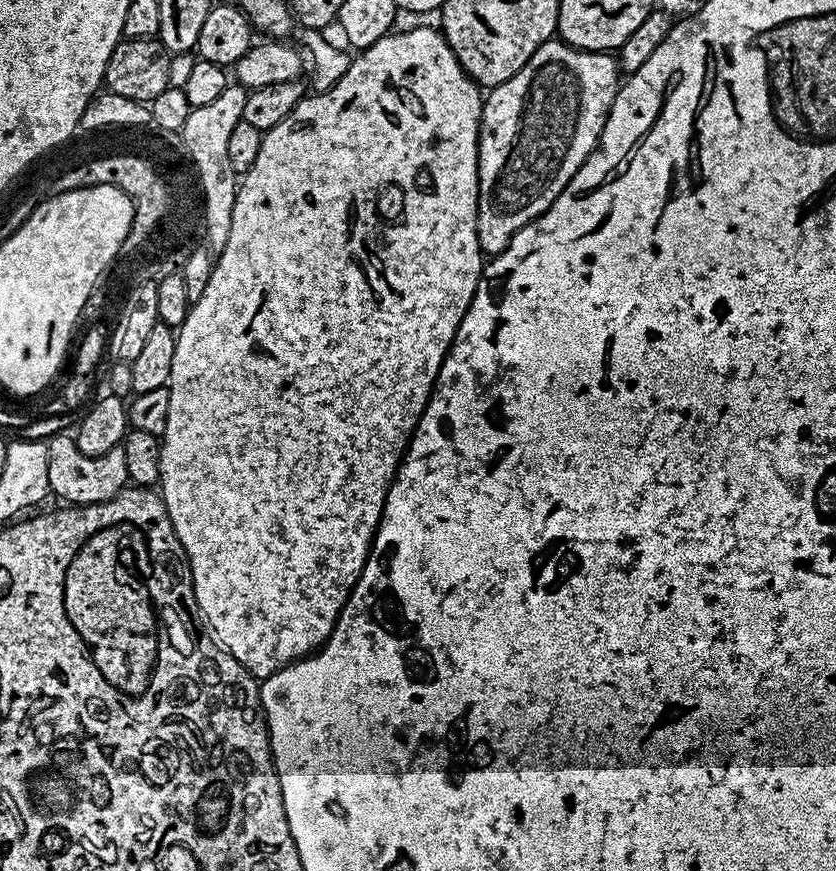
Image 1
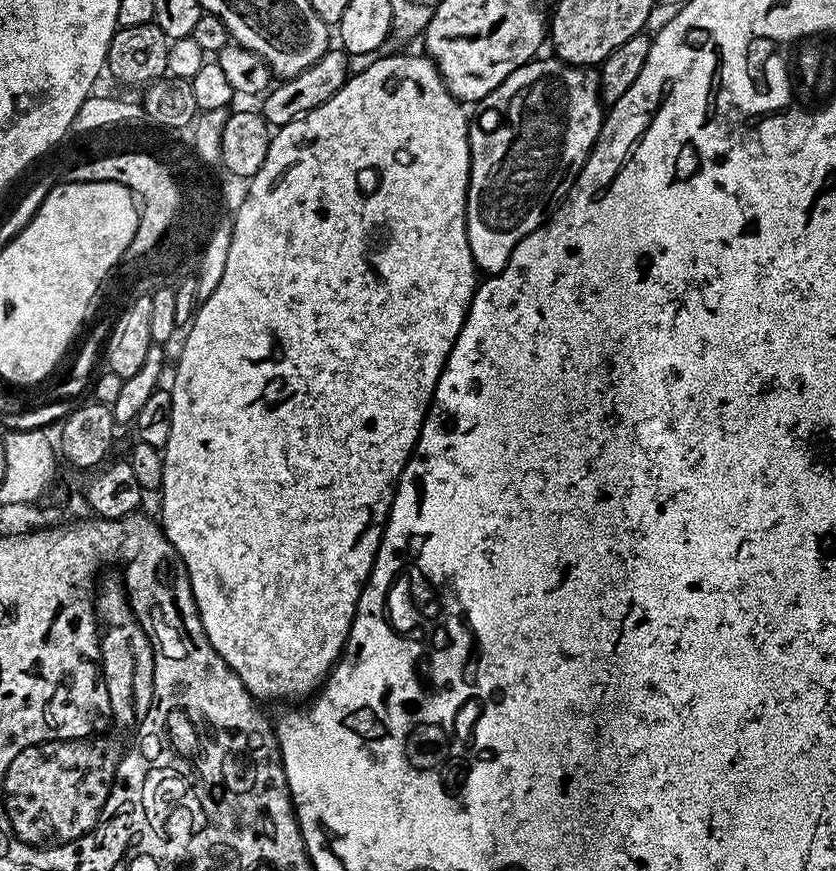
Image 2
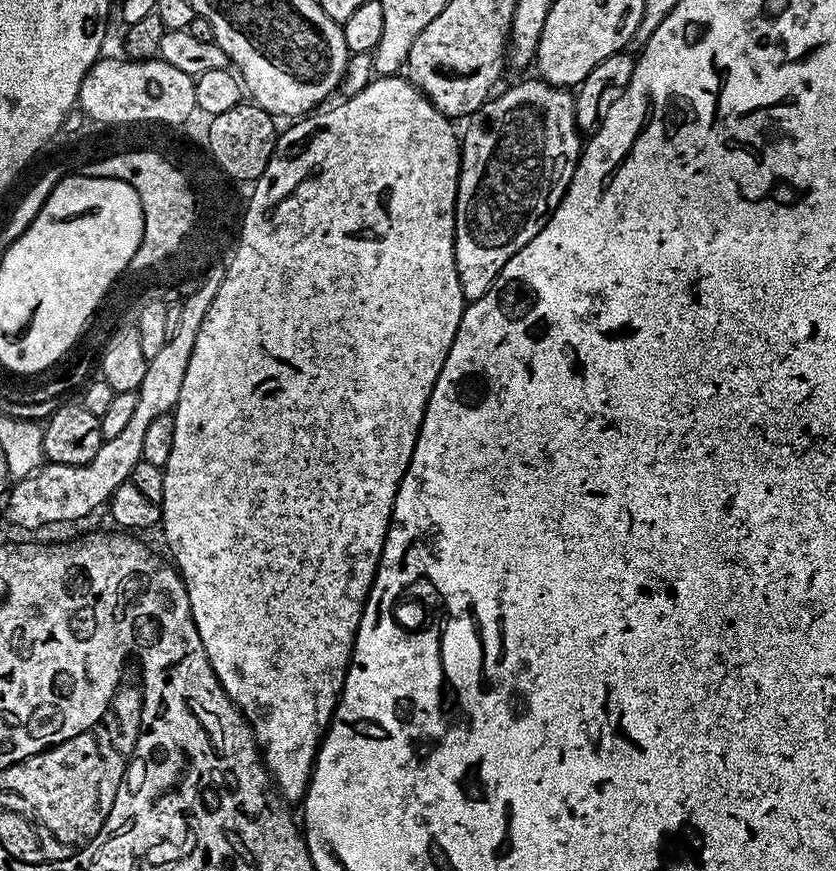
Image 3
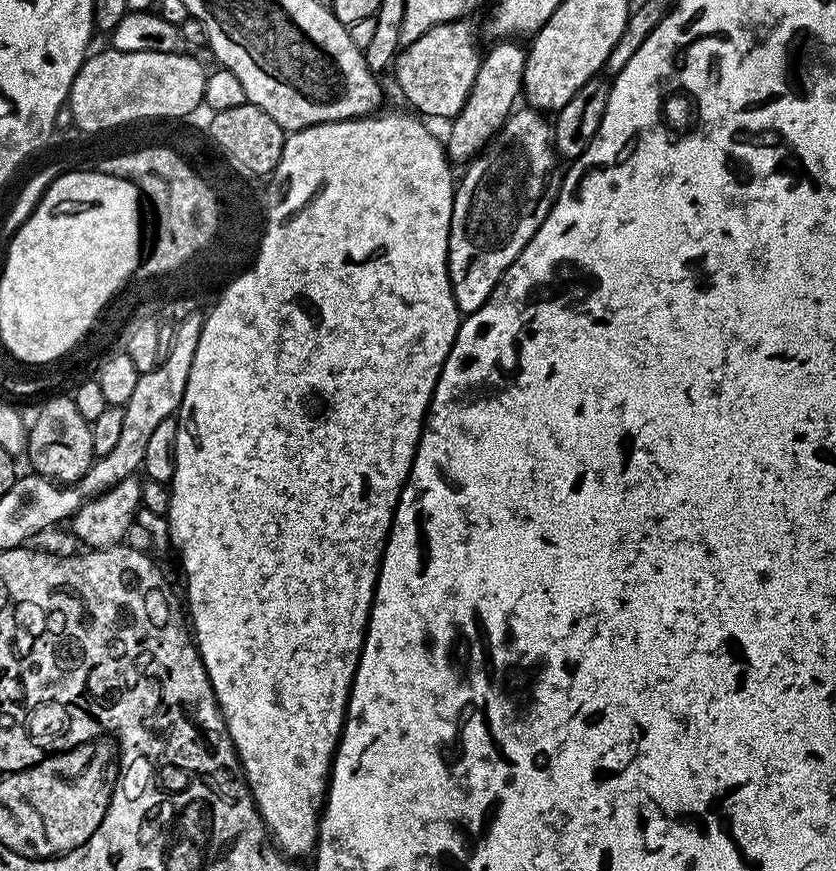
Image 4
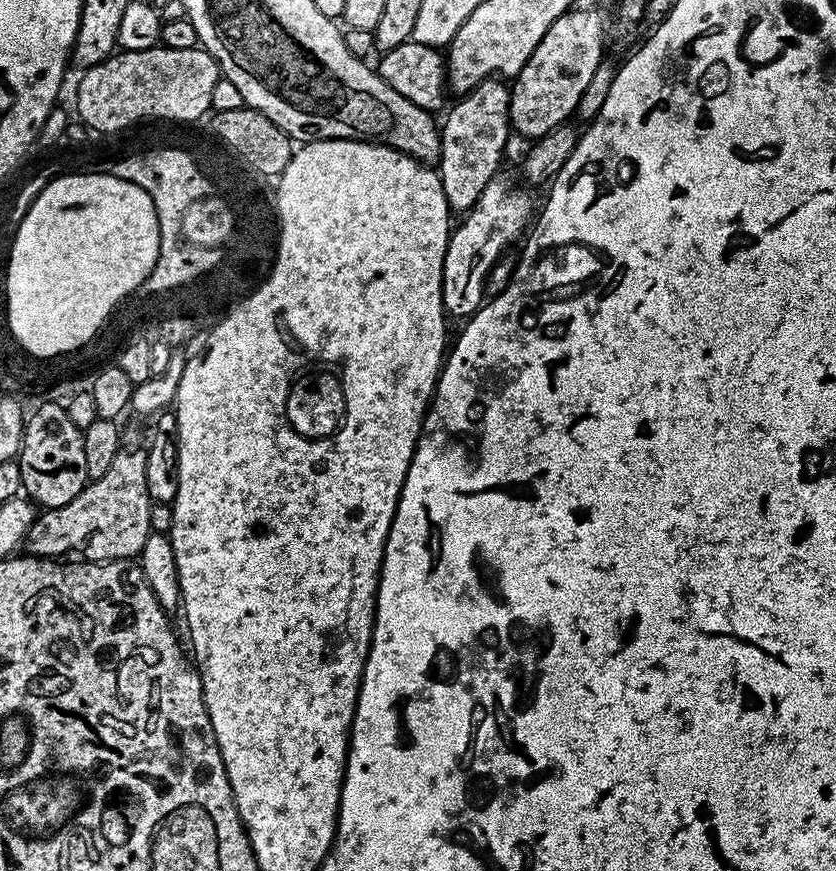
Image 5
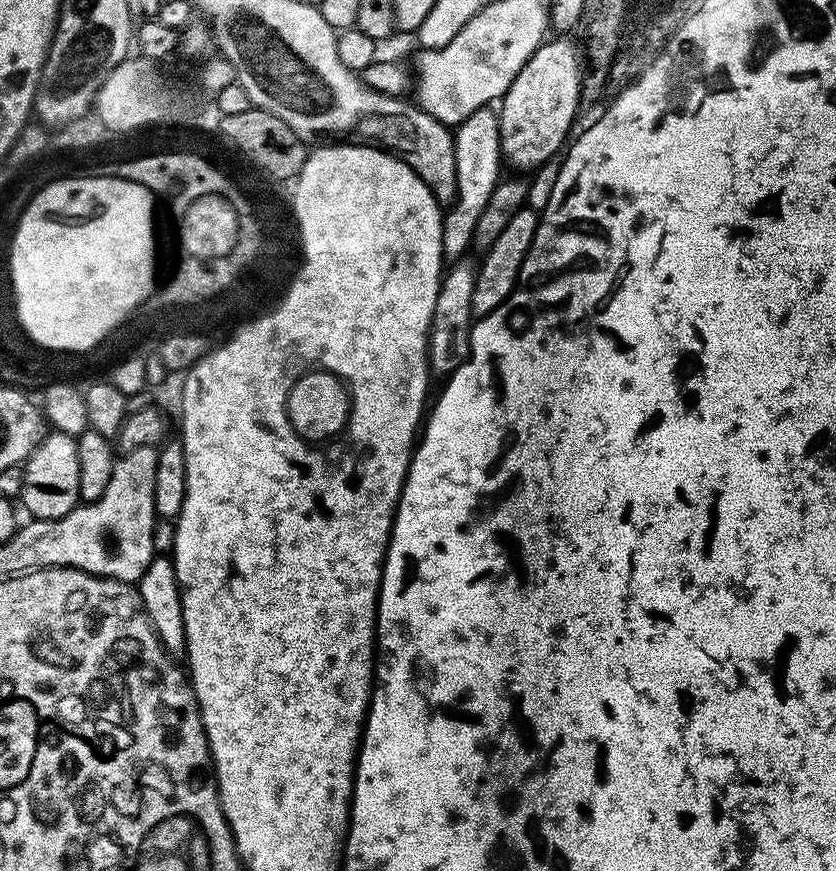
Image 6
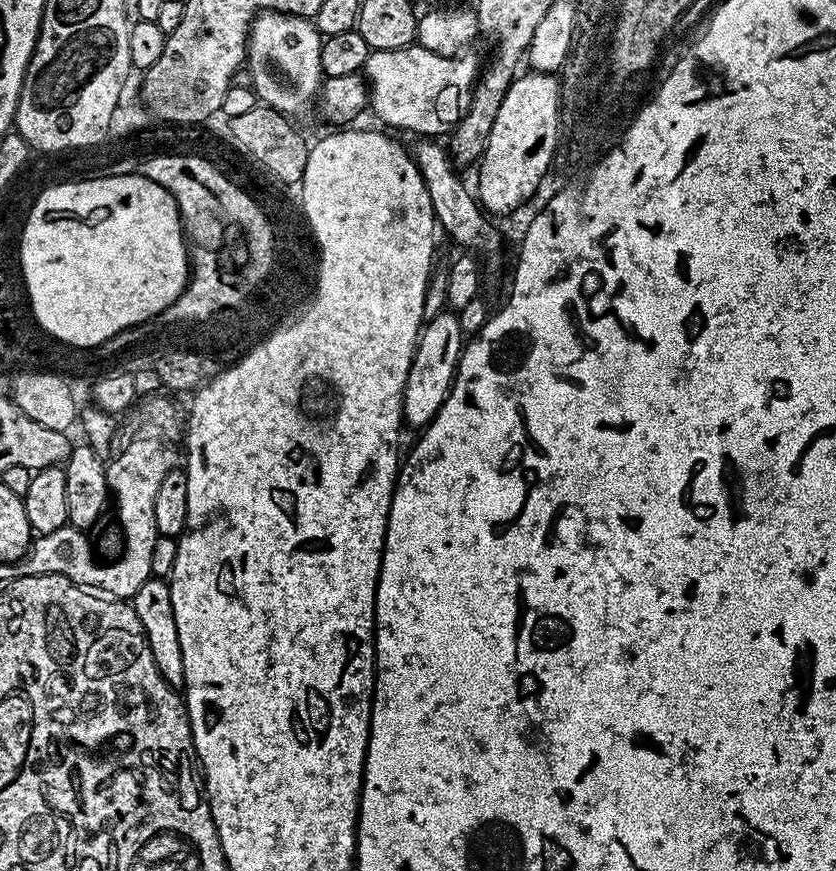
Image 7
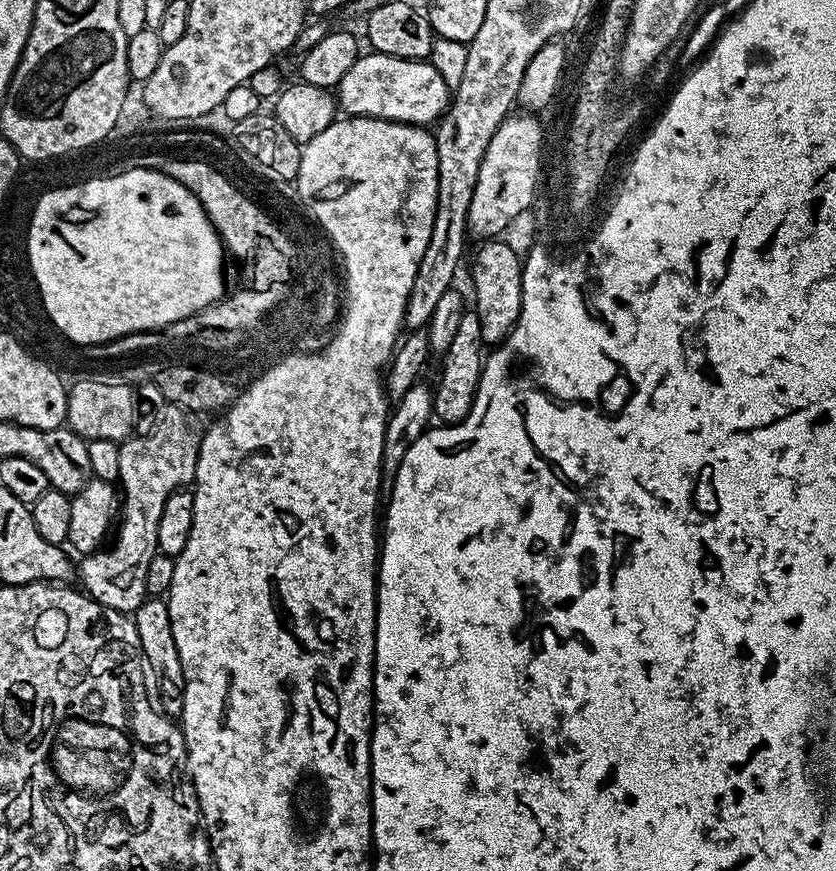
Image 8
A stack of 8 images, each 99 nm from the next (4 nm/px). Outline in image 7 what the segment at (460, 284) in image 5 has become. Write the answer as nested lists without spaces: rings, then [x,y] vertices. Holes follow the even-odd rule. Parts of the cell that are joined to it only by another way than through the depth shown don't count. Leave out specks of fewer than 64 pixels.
[[[445,310],[431,317],[421,327],[414,358],[410,362],[410,374],[406,378],[402,394],[402,414],[407,427],[423,429],[431,424],[436,412],[442,410],[452,384],[456,381],[456,369],[460,367],[460,354],[464,351],[465,343],[466,335],[455,311]]]

